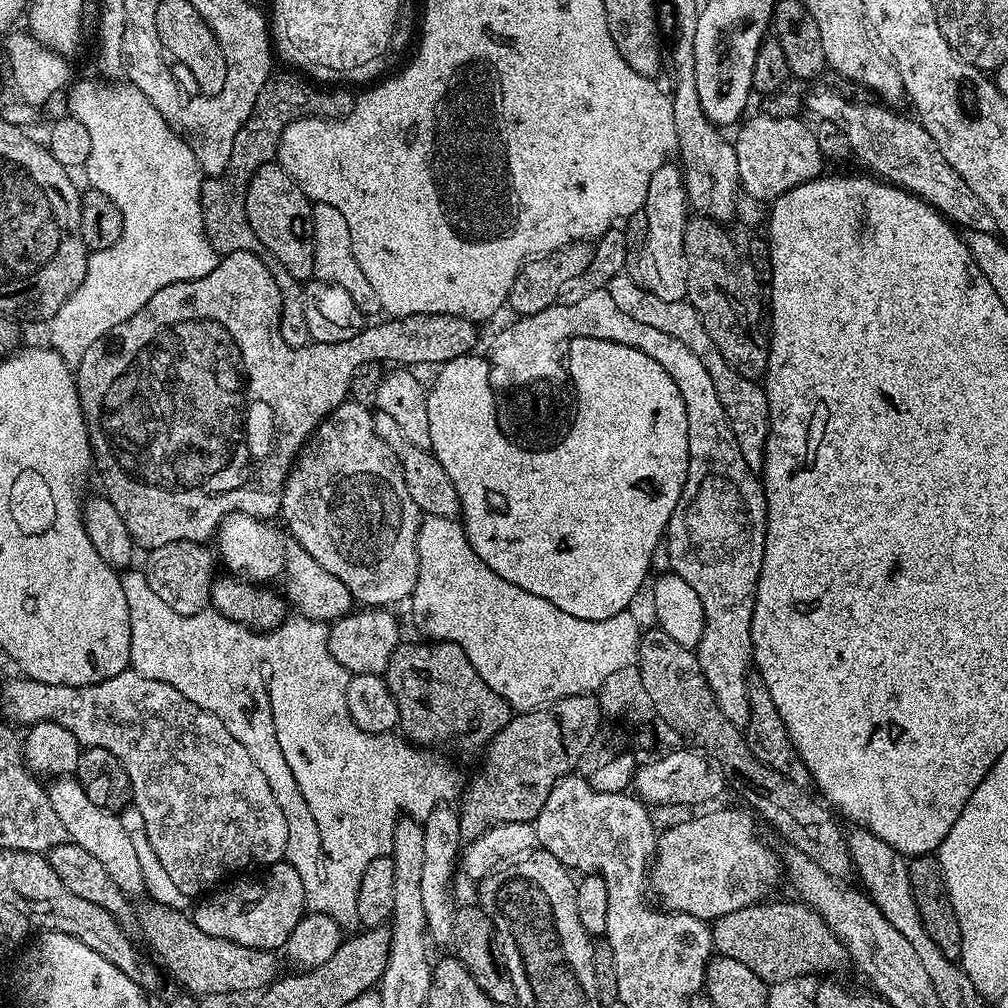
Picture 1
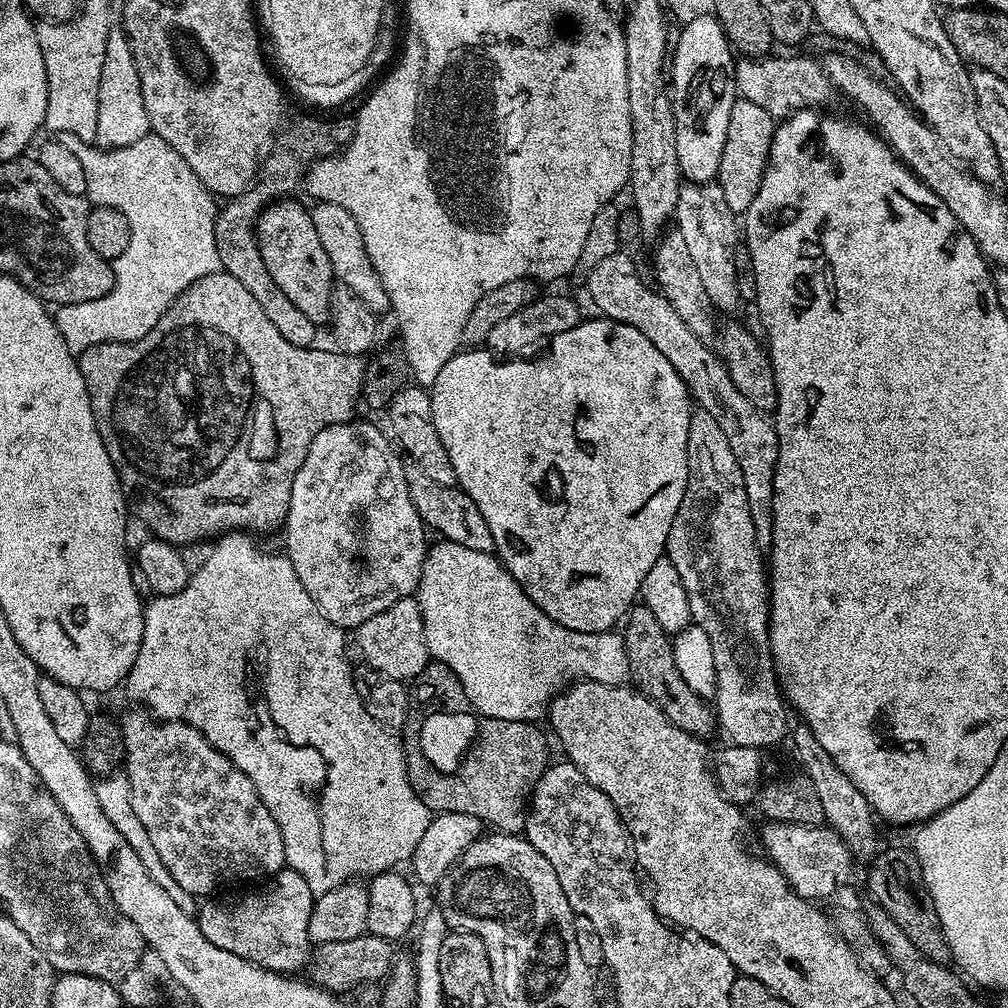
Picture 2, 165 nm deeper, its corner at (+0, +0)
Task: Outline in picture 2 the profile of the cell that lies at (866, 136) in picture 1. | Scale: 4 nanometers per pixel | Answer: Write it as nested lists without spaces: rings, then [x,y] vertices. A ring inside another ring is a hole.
[[[804,56],[740,58],[736,62],[736,90],[743,99],[762,106],[774,118],[787,118],[805,110],[816,110],[834,94],[834,87],[824,73],[823,63]]]

